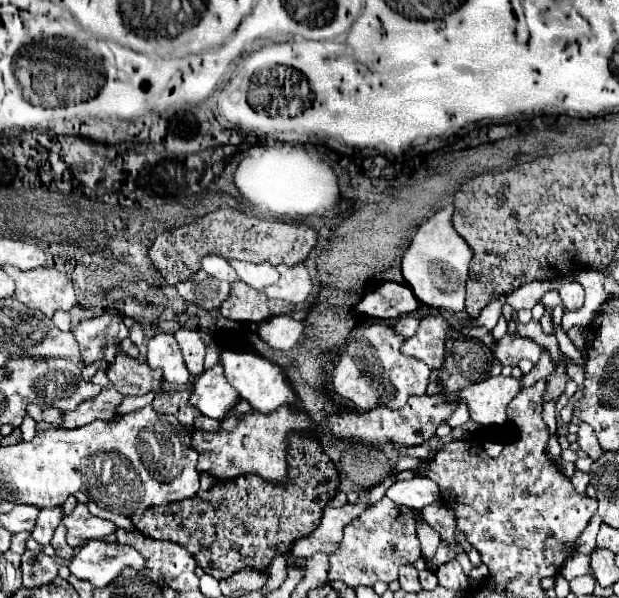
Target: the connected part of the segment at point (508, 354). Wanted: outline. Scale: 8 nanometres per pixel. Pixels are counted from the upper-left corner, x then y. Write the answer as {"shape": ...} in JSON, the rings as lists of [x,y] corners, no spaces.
{"shape":[[[505,334],[501,340],[495,342],[495,356],[503,366],[517,366],[519,360],[527,358],[531,362],[537,364],[539,354],[541,354],[541,346],[537,342],[533,342],[531,338],[523,338],[517,334]]]}

